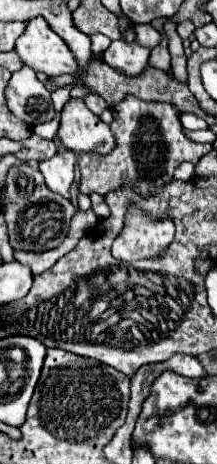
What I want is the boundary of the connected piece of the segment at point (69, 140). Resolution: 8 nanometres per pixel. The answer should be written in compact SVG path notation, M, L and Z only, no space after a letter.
M69 100L61 112L61 124L57 132L61 144L77 154L111 154L115 148L113 132L99 120L81 100Z

